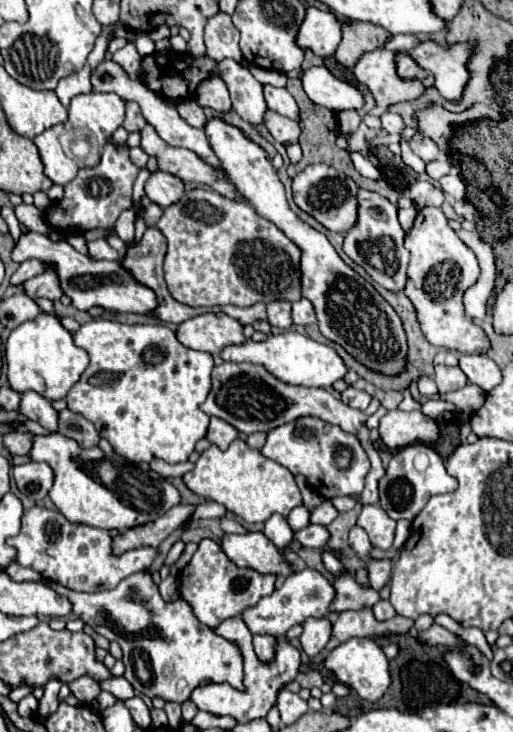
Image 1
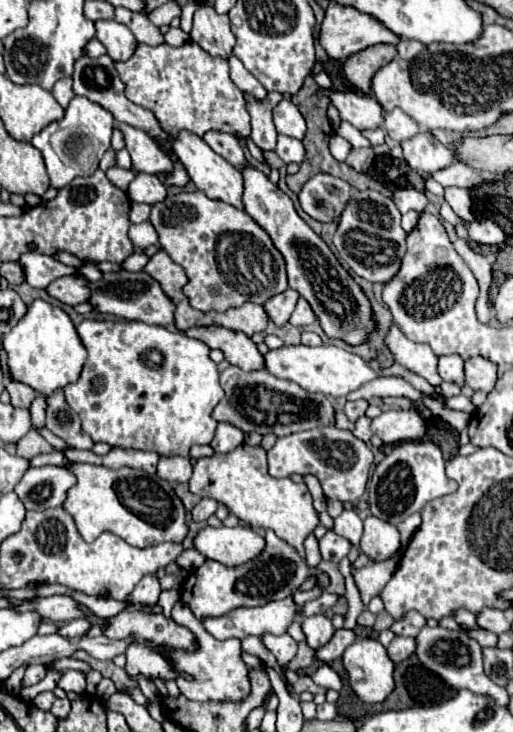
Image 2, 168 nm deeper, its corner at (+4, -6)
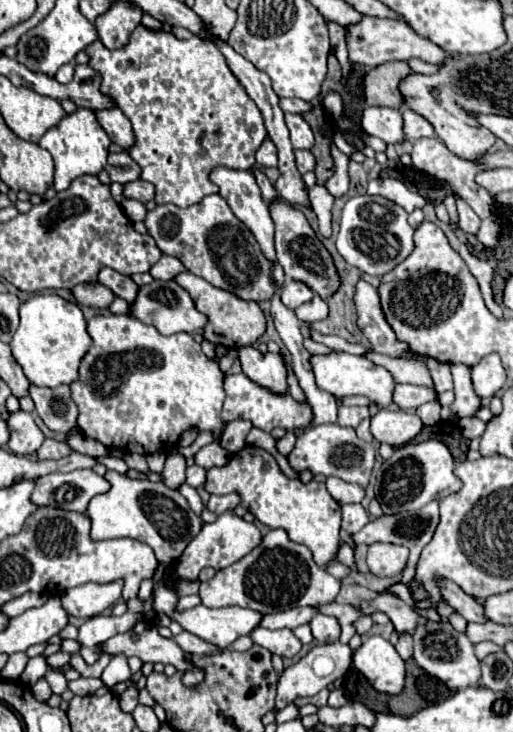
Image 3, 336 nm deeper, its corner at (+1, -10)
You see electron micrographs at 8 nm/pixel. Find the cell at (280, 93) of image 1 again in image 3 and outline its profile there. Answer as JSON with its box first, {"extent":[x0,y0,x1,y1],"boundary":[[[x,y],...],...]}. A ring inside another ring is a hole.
{"extent":[284,114,314,150],"boundary":[[[284,114],[286,118],[286,126],[290,130],[290,140],[294,148],[304,148],[310,150],[312,142],[314,142],[314,134],[308,126],[308,122],[302,118],[302,114]]]}

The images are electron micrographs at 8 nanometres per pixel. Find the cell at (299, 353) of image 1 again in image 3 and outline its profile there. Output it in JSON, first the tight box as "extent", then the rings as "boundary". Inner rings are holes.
{"extent":[310,352,394,406],"boundary":[[[330,352],[330,354],[310,356],[310,364],[312,364],[312,372],[316,376],[316,386],[320,390],[324,390],[324,392],[330,392],[336,398],[344,398],[344,396],[368,396],[378,406],[392,404],[394,380],[392,380],[390,372],[386,368],[370,362],[368,358],[352,356],[352,354],[346,354],[346,352]]]}

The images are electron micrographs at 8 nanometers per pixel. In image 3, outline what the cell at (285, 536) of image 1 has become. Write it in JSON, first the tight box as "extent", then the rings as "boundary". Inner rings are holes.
{"extent":[200,530,340,614],"boundary":[[[270,530],[262,544],[236,564],[222,568],[208,582],[200,584],[202,604],[208,608],[242,606],[264,614],[290,610],[296,606],[322,606],[334,602],[340,582],[320,568],[306,546],[296,544],[284,530]]]}

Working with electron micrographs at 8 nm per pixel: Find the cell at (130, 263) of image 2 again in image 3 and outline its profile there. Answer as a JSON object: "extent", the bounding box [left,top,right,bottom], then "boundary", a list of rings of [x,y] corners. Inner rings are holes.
{"extent":[148,254,186,280],"boundary":[[[164,254],[148,272],[150,272],[150,276],[156,278],[156,280],[172,280],[172,278],[174,278],[178,272],[182,272],[182,270],[186,270],[186,268],[182,266],[180,260],[176,260],[176,258]]]}

